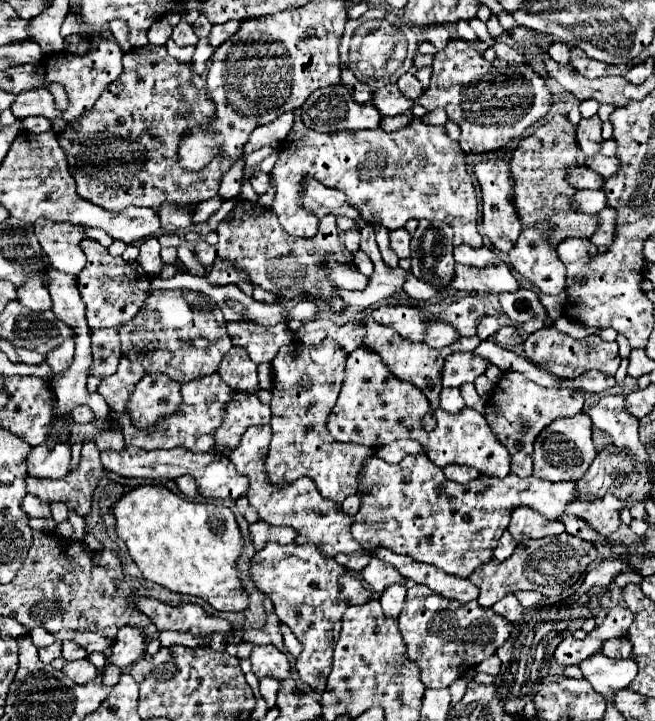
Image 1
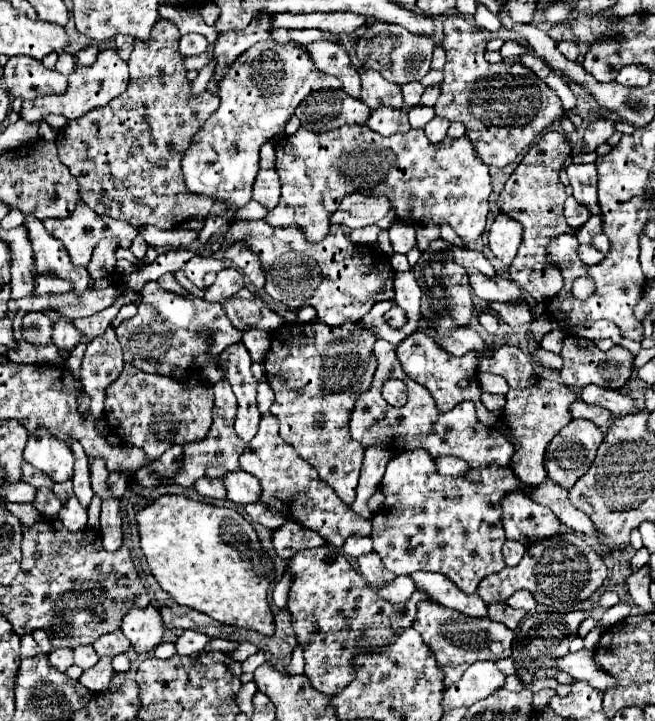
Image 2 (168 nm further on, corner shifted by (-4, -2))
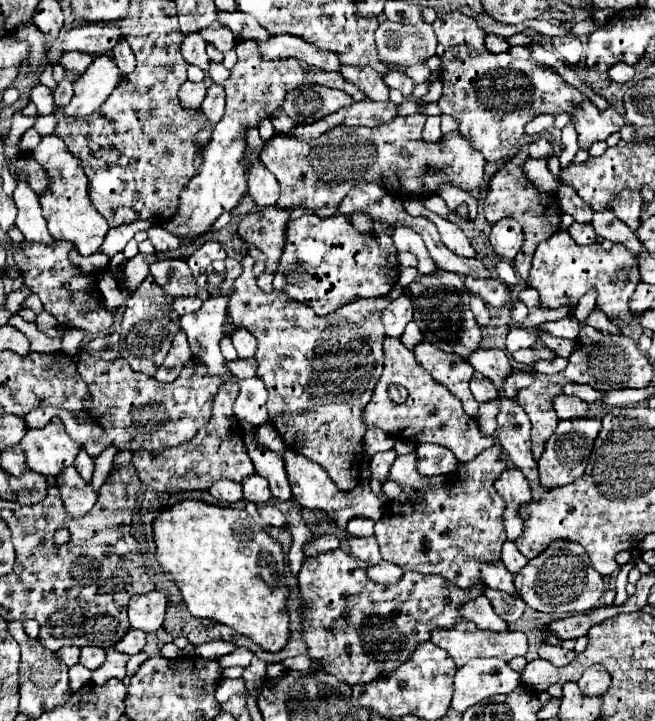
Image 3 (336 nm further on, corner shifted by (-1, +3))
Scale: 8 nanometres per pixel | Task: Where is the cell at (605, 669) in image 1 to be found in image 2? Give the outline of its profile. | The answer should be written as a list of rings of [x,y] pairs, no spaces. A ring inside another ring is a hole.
[[[579,650],[579,652],[569,652],[567,656],[555,658],[555,666],[567,674],[571,674],[575,680],[589,682],[591,686],[599,690],[607,690],[607,686],[615,684],[615,678],[609,678],[609,674],[603,674],[593,660],[591,650]]]

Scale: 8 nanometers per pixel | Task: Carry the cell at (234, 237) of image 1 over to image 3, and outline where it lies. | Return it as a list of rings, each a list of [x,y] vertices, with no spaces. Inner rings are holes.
[[[304,213],[298,219],[290,219],[288,229],[284,229],[286,243],[282,249],[278,271],[274,273],[274,289],[312,307],[316,311],[316,315],[328,315],[358,297],[384,297],[398,281],[396,247],[392,243],[390,233],[392,233],[392,229],[386,233],[380,233],[380,235],[378,233],[360,235],[350,225],[350,219],[342,217],[342,215],[318,219],[310,213]]]

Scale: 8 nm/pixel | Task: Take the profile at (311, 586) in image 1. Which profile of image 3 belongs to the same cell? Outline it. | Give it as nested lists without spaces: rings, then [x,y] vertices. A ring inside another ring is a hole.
[[[332,549],[328,553],[318,553],[316,557],[306,557],[302,569],[298,573],[298,589],[300,589],[300,617],[304,621],[302,639],[308,645],[308,655],[312,661],[318,661],[318,671],[334,675],[340,683],[356,685],[372,681],[380,675],[392,673],[402,661],[408,659],[410,651],[420,641],[430,639],[430,631],[434,627],[450,629],[460,621],[458,605],[482,593],[482,583],[470,589],[460,589],[436,575],[422,575],[406,571],[396,585],[376,585],[368,579],[362,565],[346,555],[342,549]]]

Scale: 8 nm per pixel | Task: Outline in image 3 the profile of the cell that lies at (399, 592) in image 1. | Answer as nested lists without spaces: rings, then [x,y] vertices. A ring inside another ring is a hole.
[[[380,561],[378,565],[368,567],[366,573],[378,585],[394,585],[396,581],[400,581],[400,577],[402,577],[404,571],[398,565],[392,565],[388,561]]]

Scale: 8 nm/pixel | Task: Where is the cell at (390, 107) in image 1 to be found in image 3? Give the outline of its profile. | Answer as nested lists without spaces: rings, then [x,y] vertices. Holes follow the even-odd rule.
[[[342,65],[340,73],[346,81],[354,83],[360,91],[363,91],[373,101],[384,102],[389,99],[388,86],[378,71],[372,71],[372,67],[368,67],[368,65],[366,67]]]

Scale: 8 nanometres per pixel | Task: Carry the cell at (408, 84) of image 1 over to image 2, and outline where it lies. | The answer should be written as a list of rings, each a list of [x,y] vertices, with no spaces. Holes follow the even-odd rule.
[[[413,82],[413,84],[403,84],[401,86],[401,92],[403,92],[403,100],[405,100],[405,106],[417,106],[419,104],[419,98],[423,94],[423,84],[419,82]]]

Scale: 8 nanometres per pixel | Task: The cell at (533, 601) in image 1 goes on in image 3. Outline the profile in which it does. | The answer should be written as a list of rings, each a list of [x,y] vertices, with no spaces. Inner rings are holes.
[[[482,565],[482,581],[488,587],[500,587],[502,591],[512,593],[514,597],[518,595],[516,589],[512,587],[512,579],[510,573],[504,565]]]

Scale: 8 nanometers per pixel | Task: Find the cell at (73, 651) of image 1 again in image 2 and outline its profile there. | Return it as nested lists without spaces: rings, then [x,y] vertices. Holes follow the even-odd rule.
[[[77,646],[75,648],[75,664],[81,666],[83,670],[93,668],[97,662],[99,662],[99,656],[93,650],[93,646]]]

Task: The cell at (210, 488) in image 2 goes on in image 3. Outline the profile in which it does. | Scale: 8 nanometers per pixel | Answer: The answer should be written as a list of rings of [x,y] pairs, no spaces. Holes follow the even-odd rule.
[[[228,479],[216,481],[216,485],[212,485],[212,489],[208,489],[208,491],[212,497],[216,497],[222,503],[242,501],[242,485],[236,485],[234,481],[228,481]]]

